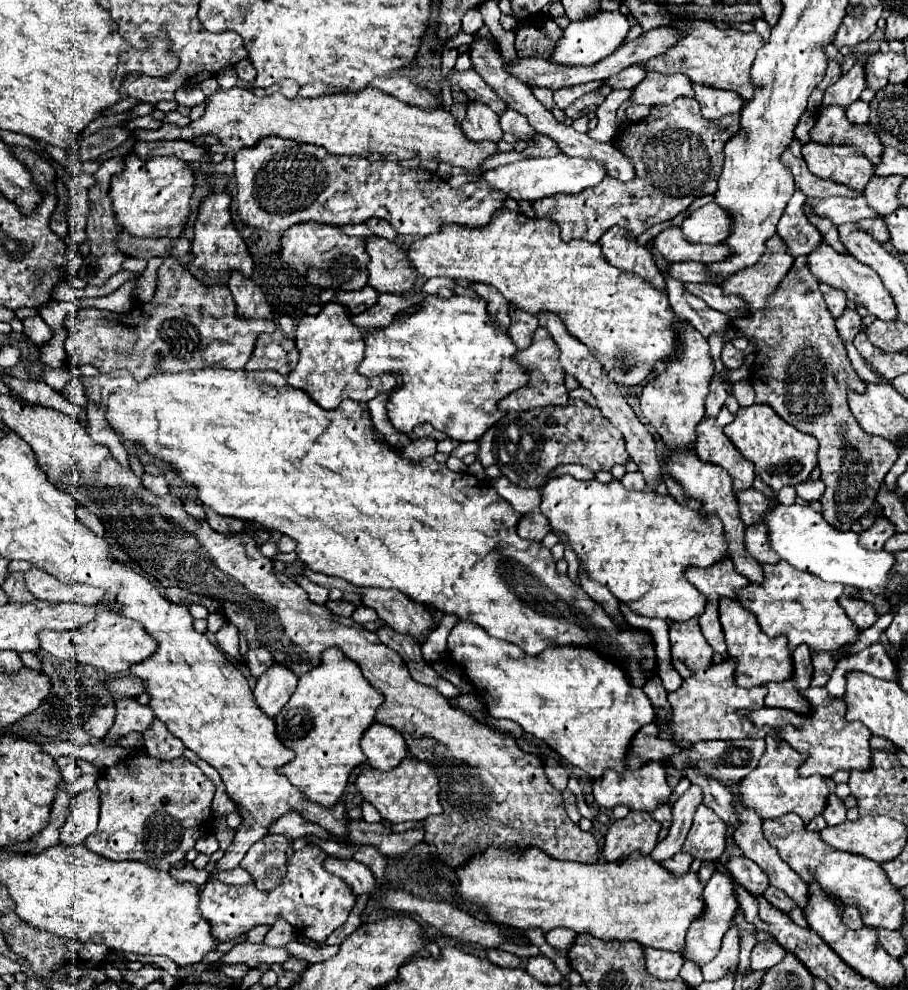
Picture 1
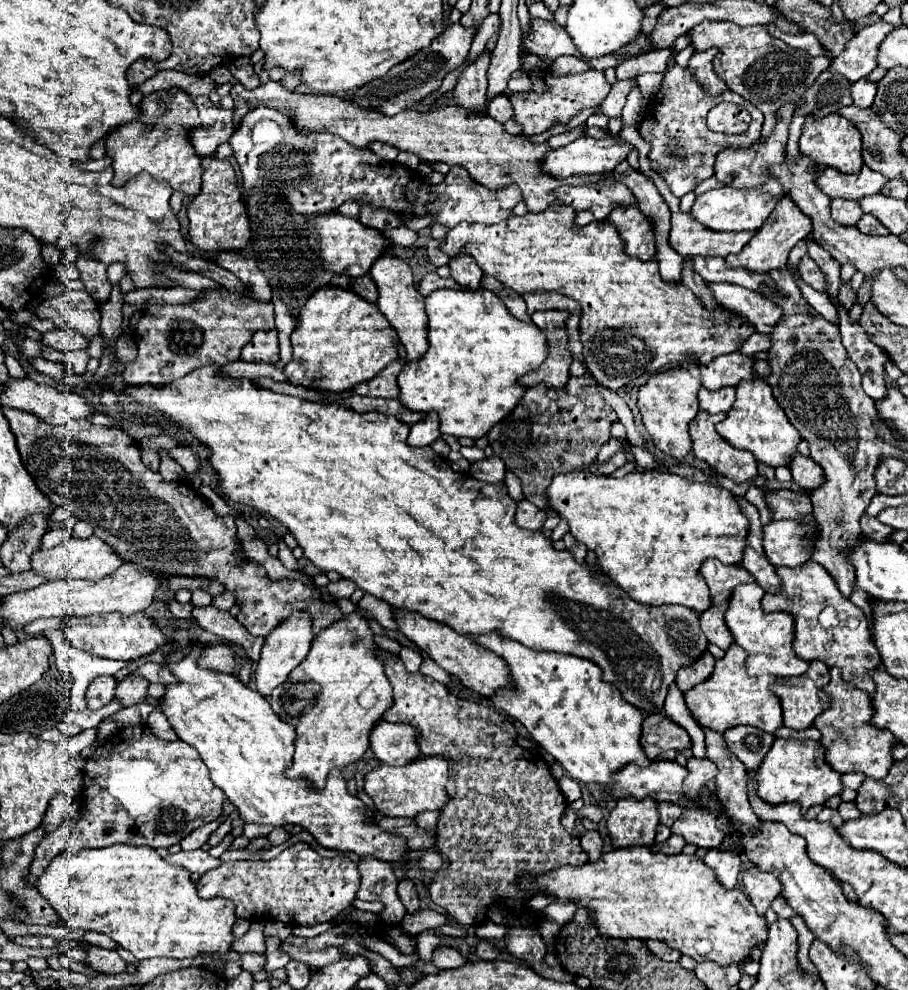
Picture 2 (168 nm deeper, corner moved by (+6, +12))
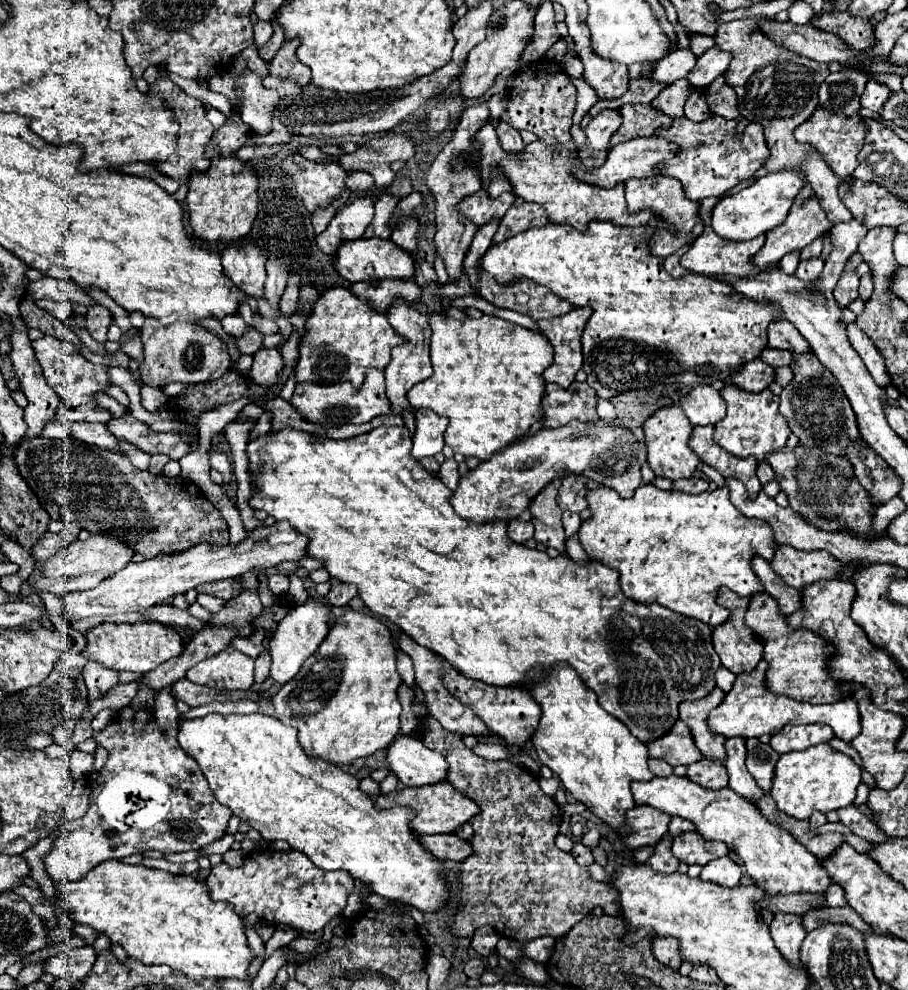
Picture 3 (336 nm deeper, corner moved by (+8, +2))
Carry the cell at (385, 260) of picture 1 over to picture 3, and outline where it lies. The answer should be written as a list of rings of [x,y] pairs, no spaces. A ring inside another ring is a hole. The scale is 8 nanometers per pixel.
[[[395,298],[393,304],[389,306],[389,310],[385,312],[389,324],[393,326],[393,330],[409,340],[409,346],[399,346],[399,350],[391,350],[391,362],[385,368],[385,384],[387,384],[387,398],[391,402],[393,414],[399,414],[399,410],[409,408],[407,402],[407,392],[411,390],[411,386],[415,386],[417,382],[429,378],[433,374],[431,370],[431,358],[429,358],[429,338],[431,338],[431,330],[429,330],[429,322],[427,316],[421,314],[419,310],[415,310],[409,302],[405,302],[403,298]]]

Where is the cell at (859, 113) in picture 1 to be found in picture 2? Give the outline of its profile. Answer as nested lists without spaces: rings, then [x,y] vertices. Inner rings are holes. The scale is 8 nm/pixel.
[[[867,78],[865,80],[859,80],[859,82],[855,82],[853,84],[853,88],[851,88],[851,92],[853,92],[853,102],[855,102],[855,106],[859,106],[859,108],[869,108],[871,104],[873,104],[873,100],[875,100],[875,82],[869,82]]]

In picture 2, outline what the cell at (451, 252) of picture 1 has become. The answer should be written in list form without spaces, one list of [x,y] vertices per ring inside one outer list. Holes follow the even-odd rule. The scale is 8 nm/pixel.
[[[553,204],[553,206],[549,206],[545,212],[539,212],[539,214],[527,212],[525,216],[511,216],[511,218],[507,218],[505,224],[491,224],[491,226],[485,226],[485,224],[467,224],[467,222],[463,222],[463,224],[455,226],[453,230],[449,230],[449,234],[447,234],[447,238],[443,240],[441,248],[443,248],[443,252],[447,252],[449,256],[457,256],[459,252],[471,254],[471,256],[475,258],[475,262],[479,264],[479,268],[481,268],[485,274],[497,278],[501,284],[505,284],[507,288],[515,290],[517,294],[525,294],[525,292],[551,292],[551,290],[555,290],[555,292],[559,292],[559,294],[565,294],[565,296],[577,300],[577,302],[581,304],[581,308],[583,308],[583,316],[581,316],[581,322],[579,322],[579,330],[581,330],[583,334],[579,334],[579,336],[581,336],[581,344],[583,344],[583,358],[585,358],[585,364],[587,364],[587,368],[589,368],[589,374],[591,374],[601,386],[605,386],[605,388],[609,388],[609,390],[619,390],[619,388],[623,388],[625,384],[629,384],[631,380],[635,380],[635,378],[639,378],[639,376],[643,376],[643,374],[659,372],[659,370],[663,370],[663,368],[689,366],[689,364],[697,364],[697,366],[707,364],[707,362],[711,362],[715,356],[731,354],[731,352],[739,350],[741,344],[743,344],[751,334],[755,334],[755,328],[751,328],[751,324],[747,324],[747,320],[743,320],[743,316],[733,314],[733,312],[729,312],[729,310],[723,308],[723,306],[715,306],[713,310],[707,310],[707,312],[709,312],[709,318],[699,318],[699,304],[701,304],[701,308],[705,308],[703,302],[701,302],[687,286],[683,286],[683,284],[679,284],[679,286],[677,286],[677,284],[667,284],[667,282],[659,276],[659,264],[655,264],[655,258],[643,262],[643,260],[637,260],[637,258],[627,256],[627,254],[625,254],[625,244],[623,244],[623,240],[619,238],[617,228],[615,228],[609,220],[591,222],[591,224],[587,224],[587,226],[583,226],[583,228],[575,226],[575,210],[573,210],[573,208],[567,208],[565,204]]]

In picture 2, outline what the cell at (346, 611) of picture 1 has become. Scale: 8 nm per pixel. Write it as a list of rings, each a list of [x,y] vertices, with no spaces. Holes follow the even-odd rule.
[[[345,578],[327,584],[327,592],[331,596],[335,596],[335,598],[349,598],[355,592],[355,588],[357,588],[355,582],[353,580],[345,580]]]

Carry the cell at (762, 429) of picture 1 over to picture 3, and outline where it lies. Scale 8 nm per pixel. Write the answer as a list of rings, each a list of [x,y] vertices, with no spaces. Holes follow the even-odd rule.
[[[733,384],[721,390],[721,398],[727,402],[727,416],[715,424],[715,442],[733,456],[755,456],[757,462],[765,462],[769,452],[777,452],[785,446],[791,430],[785,418],[779,414],[779,398],[771,390],[745,392]]]

